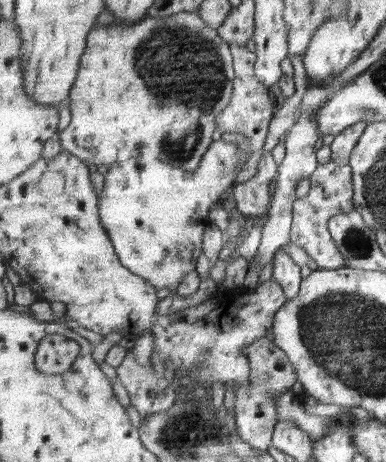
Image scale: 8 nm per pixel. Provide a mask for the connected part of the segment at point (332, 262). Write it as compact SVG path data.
M329 161L326 164L320 164L311 175L310 180L311 186L307 195L304 198L298 198L293 205L294 219L291 242L306 249L308 255L318 263L320 270L344 268L346 267L346 259L334 243L329 231L329 221L335 215L355 210L353 167L350 164L340 165Z

